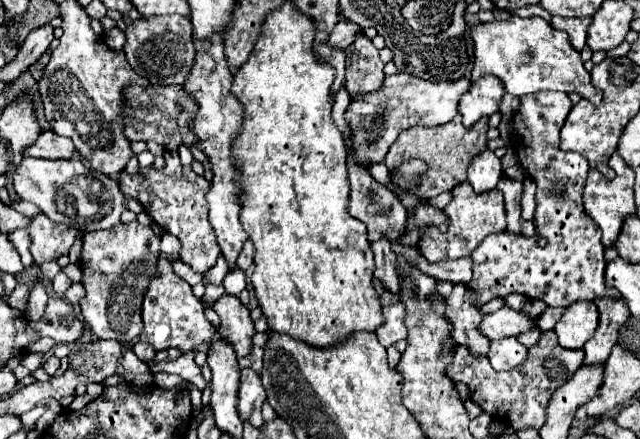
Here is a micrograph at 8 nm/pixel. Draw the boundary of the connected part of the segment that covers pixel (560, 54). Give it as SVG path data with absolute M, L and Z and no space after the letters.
M513 16L507 22L495 20L491 24L477 24L473 26L471 36L475 40L475 68L473 68L471 80L479 80L485 74L493 74L505 84L505 90L513 96L535 94L541 90L563 90L563 92L577 92L583 98L587 98L591 104L601 104L603 92L599 92L599 88L591 84L591 74L585 70L581 54L575 48L571 48L567 34L561 30L555 30L547 20L539 16L531 16L531 18Z

